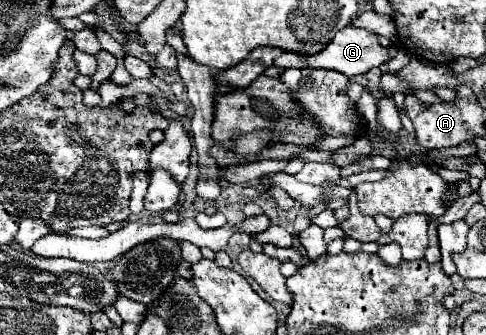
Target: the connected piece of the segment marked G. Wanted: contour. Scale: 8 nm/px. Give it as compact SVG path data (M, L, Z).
M351 25L341 29L317 55L297 55L307 63L307 67L333 69L347 77L367 73L369 69L389 61L387 49L379 45L373 33Z

